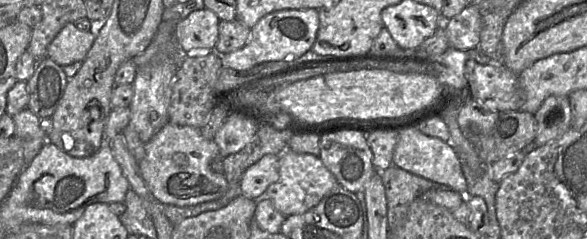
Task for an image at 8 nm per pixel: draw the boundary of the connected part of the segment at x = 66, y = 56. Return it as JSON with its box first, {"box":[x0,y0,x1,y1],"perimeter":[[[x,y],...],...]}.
{"box":[47,23,94,66],"perimeter":[[[67,23],[48,45],[47,57],[60,66],[83,61],[94,40],[90,31],[81,31],[73,23]]]}

